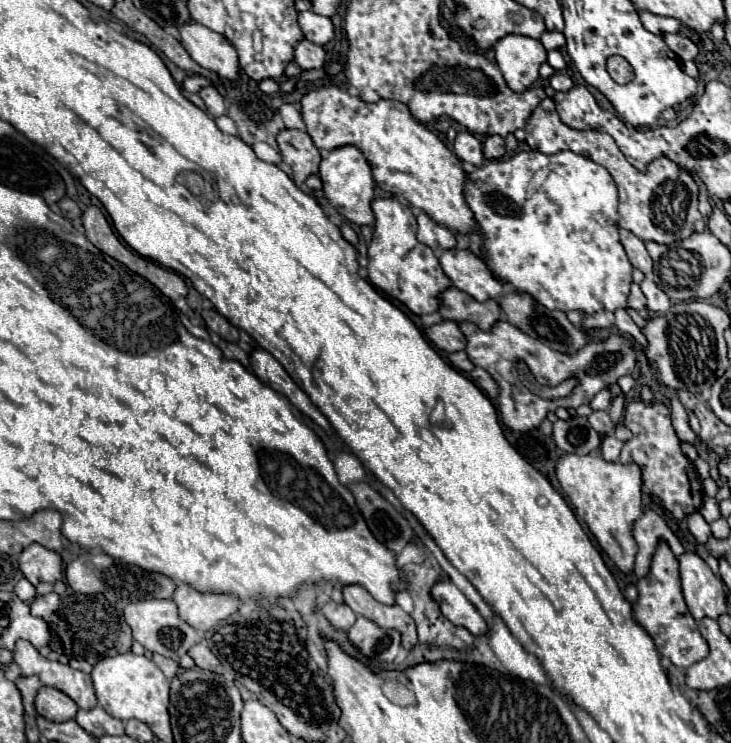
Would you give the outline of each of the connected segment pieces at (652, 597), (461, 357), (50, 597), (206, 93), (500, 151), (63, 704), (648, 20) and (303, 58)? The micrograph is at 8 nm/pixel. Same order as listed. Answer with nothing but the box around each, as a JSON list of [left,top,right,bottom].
[[633,539,709,669],[447,351,473,373],[31,593,61,617],[199,87,225,117],[483,135,505,159],[35,687,79,723],[639,11,683,35],[293,39,325,69]]

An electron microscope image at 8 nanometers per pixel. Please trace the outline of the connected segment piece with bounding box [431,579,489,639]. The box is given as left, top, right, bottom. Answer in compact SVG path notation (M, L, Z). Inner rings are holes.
M449 581L435 583L433 587L433 597L441 605L441 613L455 625L455 627L465 627L471 635L485 639L489 627L485 619L479 615L479 611L473 607L473 603Z

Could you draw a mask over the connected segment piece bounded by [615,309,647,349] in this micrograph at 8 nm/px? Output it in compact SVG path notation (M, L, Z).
M617 309L617 311L615 311L615 327L617 327L621 333L629 333L643 349L647 347L645 335L639 331L639 327L635 325L635 321L629 317L629 313L627 313L625 309Z

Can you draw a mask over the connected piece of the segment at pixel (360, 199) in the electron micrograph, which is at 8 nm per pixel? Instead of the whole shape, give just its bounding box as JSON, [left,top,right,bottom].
[319,147,375,225]

